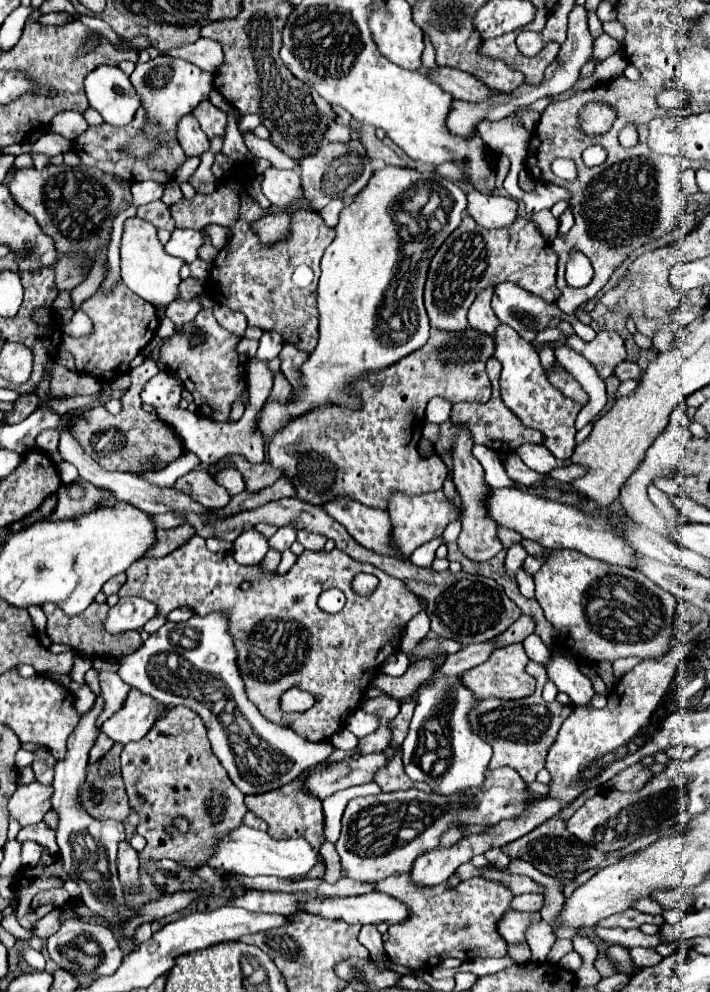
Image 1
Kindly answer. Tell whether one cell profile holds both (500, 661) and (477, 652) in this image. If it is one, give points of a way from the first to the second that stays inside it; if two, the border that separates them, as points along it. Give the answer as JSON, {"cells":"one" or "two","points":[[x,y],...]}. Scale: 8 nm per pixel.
{"cells":"two","points":[[461,675],[487,661],[499,646]]}

